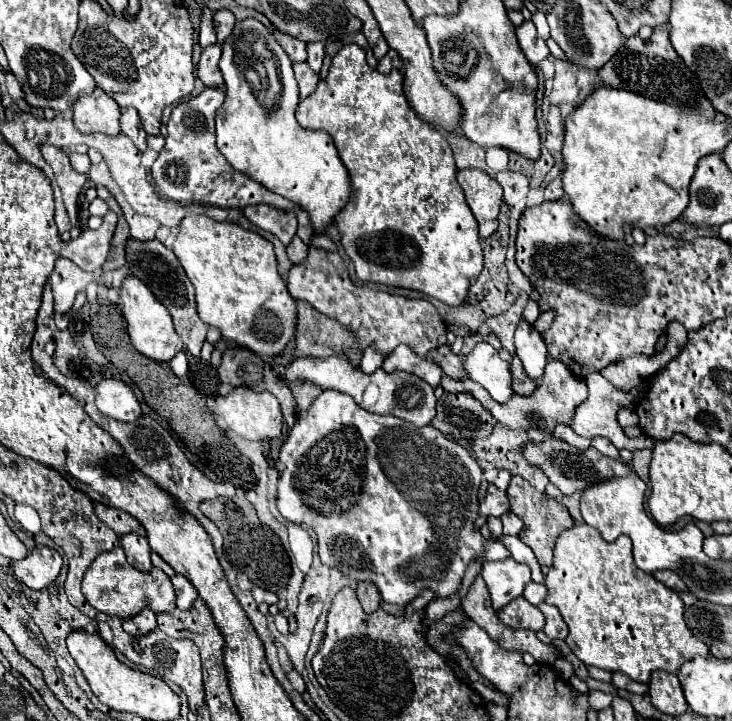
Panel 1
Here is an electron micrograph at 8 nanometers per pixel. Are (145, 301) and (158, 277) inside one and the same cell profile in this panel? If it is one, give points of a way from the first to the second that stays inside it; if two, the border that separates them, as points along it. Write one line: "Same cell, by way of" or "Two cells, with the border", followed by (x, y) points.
Two cells, with the border (130, 273), (138, 277), (140, 281), (143, 281), (158, 298), (158, 301), (161, 301), (164, 307), (168, 309), (173, 319), (174, 329)

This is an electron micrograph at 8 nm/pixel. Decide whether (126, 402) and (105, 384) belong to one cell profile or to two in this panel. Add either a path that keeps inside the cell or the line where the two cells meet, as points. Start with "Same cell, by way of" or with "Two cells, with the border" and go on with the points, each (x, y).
Same cell, by way of (120, 389)

